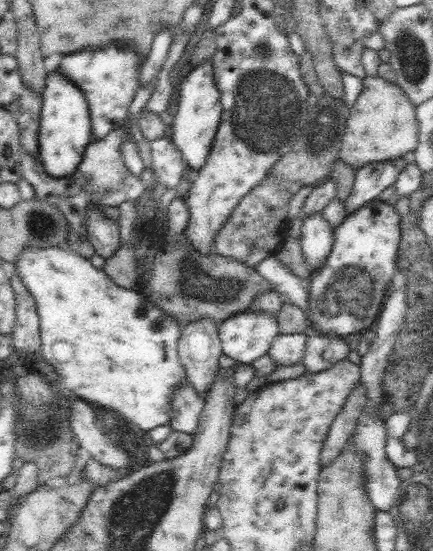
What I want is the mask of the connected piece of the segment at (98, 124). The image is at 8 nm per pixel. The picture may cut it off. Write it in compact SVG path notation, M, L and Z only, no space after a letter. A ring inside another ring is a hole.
M109 45L105 49L85 49L79 53L65 54L58 68L69 81L73 81L87 98L92 123L92 133L97 140L107 138L128 120L129 105L141 87L139 53L133 47Z

